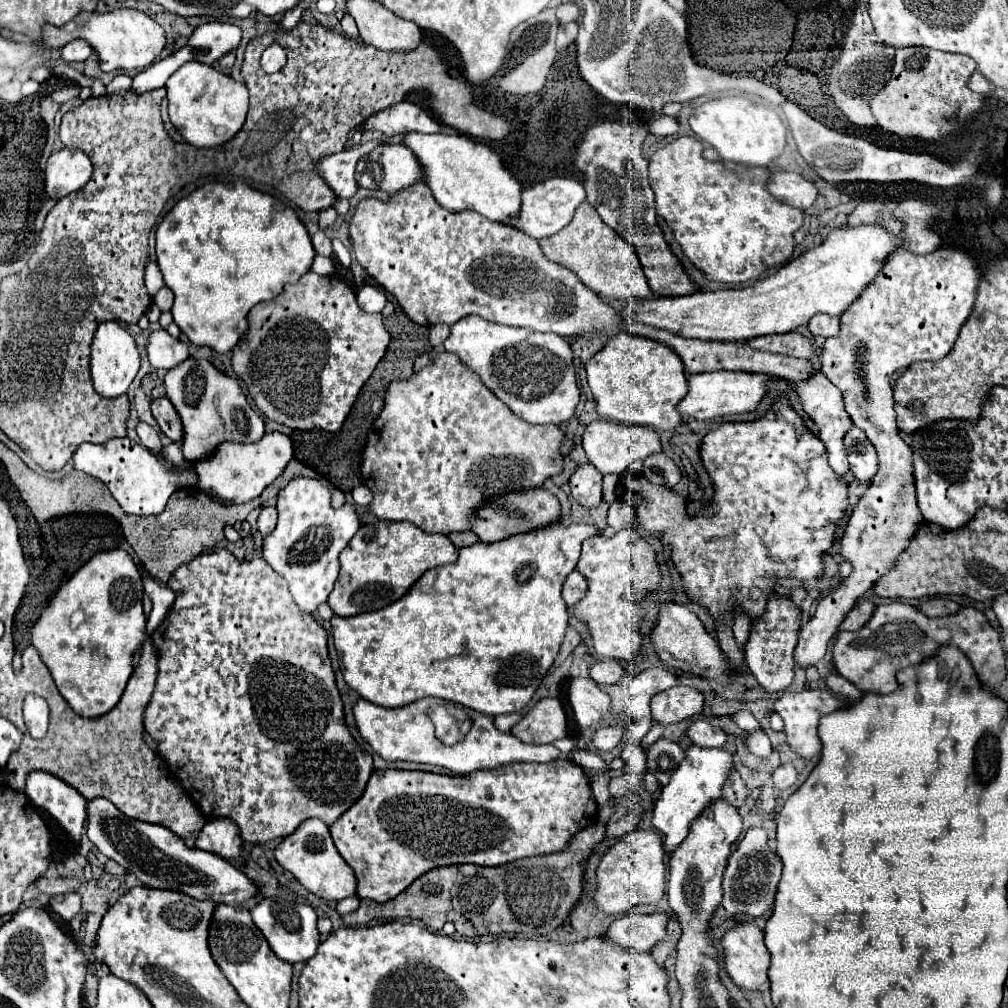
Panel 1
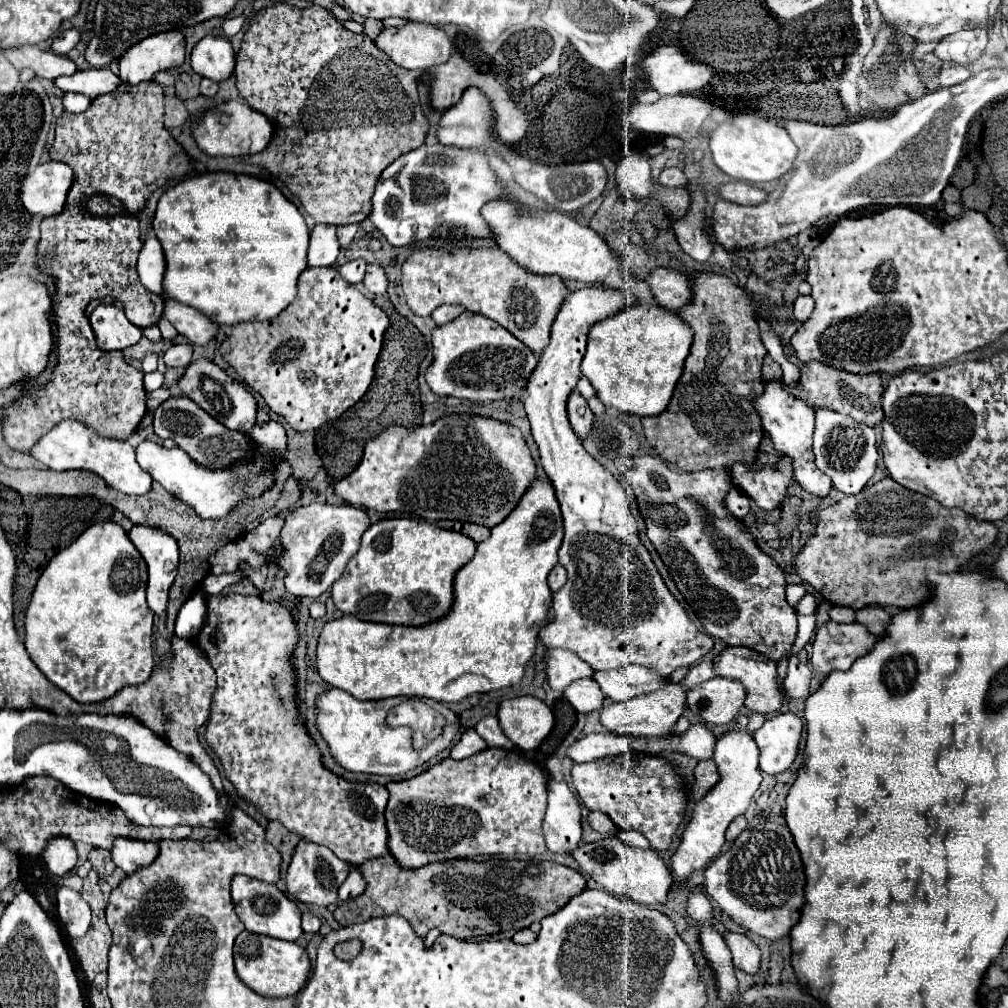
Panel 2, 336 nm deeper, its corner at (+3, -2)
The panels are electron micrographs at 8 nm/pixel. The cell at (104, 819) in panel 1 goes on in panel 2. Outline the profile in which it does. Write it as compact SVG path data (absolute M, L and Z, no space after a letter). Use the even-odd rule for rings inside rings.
M116 839L112 849L112 861L124 873L134 873L138 867L146 867L148 861L154 861L158 855L156 843L146 841L130 841L130 839Z

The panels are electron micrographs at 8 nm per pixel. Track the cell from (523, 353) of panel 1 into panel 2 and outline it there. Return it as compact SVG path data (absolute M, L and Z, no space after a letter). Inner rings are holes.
M466 311L432 331L432 363L424 377L430 389L442 397L480 403L500 401L522 395L522 389L526 387L526 357L532 357L530 349L502 329L502 325Z

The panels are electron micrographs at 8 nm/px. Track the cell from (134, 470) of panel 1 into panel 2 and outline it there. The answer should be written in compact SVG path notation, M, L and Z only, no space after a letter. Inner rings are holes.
M74 419L60 421L50 433L42 435L40 441L30 449L30 455L54 471L68 471L68 469L92 471L100 475L112 489L126 495L144 495L152 485L152 477L144 475L142 467L136 463L134 447L128 441L100 437L94 429Z

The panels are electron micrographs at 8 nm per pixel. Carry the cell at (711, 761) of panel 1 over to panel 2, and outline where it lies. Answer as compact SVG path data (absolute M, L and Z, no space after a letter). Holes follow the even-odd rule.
M732 731L722 735L716 741L716 751L714 751L714 761L720 771L720 781L706 793L706 797L692 807L692 817L690 823L682 835L682 843L678 851L672 855L672 869L674 869L674 879L676 881L686 881L688 875L696 869L702 869L708 861L712 861L722 845L724 845L724 833L728 825L746 813L746 809L752 803L752 797L762 781L760 769L758 769L758 745L748 731Z

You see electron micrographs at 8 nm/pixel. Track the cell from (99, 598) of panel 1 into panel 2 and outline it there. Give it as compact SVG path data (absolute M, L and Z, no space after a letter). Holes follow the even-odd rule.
M114 521L90 525L72 545L58 551L42 571L26 609L26 649L42 673L78 703L112 697L126 685L144 683L154 667L152 623L154 613L146 603L146 561L128 533Z

